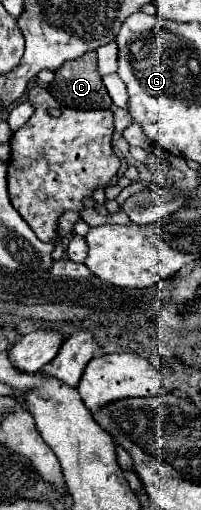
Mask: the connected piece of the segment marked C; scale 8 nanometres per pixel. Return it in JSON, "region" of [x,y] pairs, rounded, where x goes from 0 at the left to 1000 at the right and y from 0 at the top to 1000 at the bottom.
{"region":[[[428,102],[388,118],[348,118],[279,137],[239,180],[328,212],[507,216],[547,212],[557,196],[507,165],[478,133],[478,102]]]}

